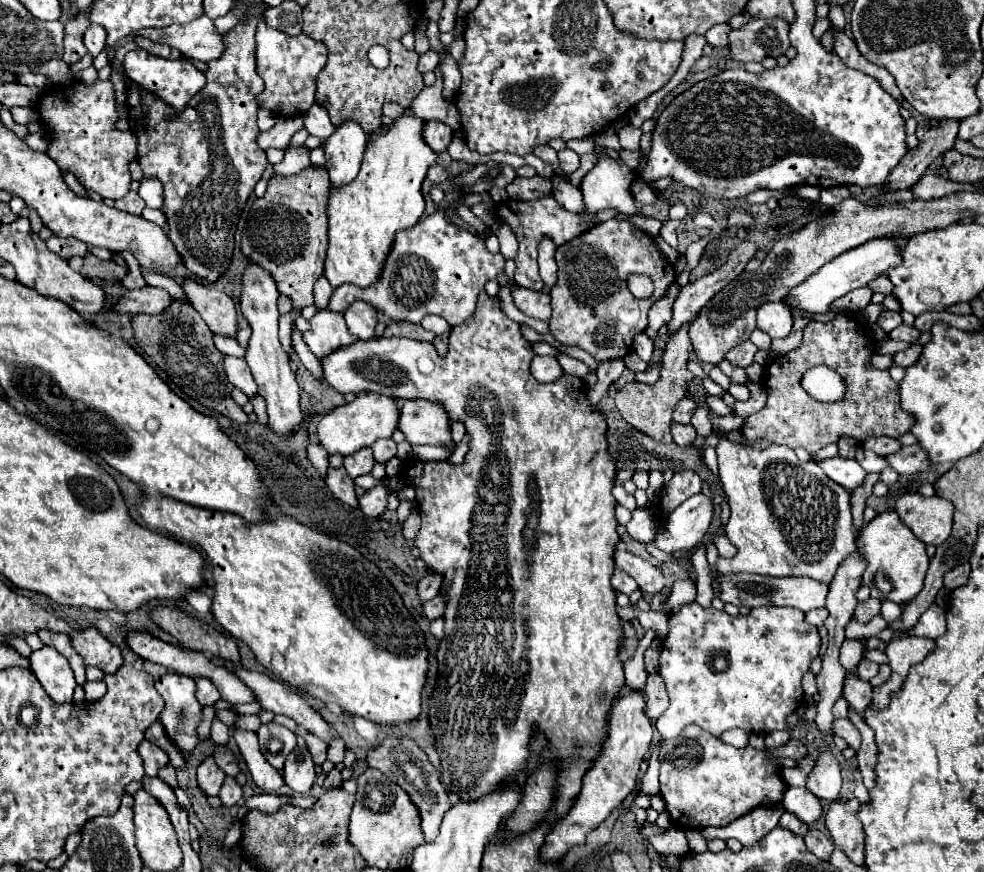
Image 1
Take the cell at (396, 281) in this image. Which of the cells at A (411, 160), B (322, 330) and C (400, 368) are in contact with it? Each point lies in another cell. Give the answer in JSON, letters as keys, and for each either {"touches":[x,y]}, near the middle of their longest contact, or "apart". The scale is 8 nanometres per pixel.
{"A":{"touches":[383,260]},"B":{"touches":[334,311]},"C":{"touches":[472,313]}}

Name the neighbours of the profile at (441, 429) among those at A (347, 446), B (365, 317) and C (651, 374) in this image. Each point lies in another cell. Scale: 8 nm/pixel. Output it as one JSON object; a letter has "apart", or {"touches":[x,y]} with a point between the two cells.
{"A":{"touches":[399,414]},"B":"apart","C":"apart"}

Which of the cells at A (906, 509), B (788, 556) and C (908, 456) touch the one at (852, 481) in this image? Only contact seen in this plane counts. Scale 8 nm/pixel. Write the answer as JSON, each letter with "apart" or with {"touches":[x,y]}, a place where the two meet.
{"A":"apart","B":{"touches":[828,477]},"C":"apart"}

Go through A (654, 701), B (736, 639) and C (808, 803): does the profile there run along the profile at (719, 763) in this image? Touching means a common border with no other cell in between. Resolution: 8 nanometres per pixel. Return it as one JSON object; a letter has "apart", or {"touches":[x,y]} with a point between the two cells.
{"A":"apart","B":{"touches":[695,725]},"C":{"touches":[783,794]}}

